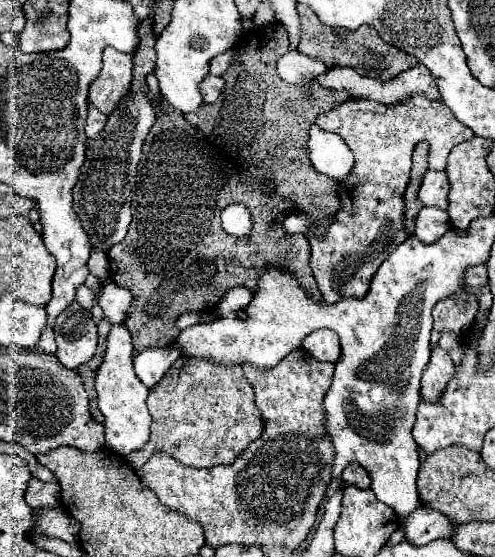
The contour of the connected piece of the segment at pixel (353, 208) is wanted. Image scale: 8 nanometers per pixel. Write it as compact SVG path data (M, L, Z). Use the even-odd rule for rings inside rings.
M414 95L406 103L398 103L398 105L390 105L390 107L370 101L370 99L346 99L346 101L338 103L338 107L332 107L330 111L318 115L316 125L326 131L338 133L356 155L356 165L354 165L350 177L338 185L340 187L338 197L340 197L342 205L334 217L334 223L330 225L326 237L324 239L308 237L310 249L312 249L310 267L314 271L316 283L320 285L320 293L322 293L324 301L328 305L332 305L332 303L342 301L344 297L358 297L358 299L364 297L368 293L368 285L370 285L376 269L382 265L382 261L386 261L388 253L392 253L408 237L402 227L404 189L408 183L410 157L412 157L416 143L426 139L430 146L428 168L434 171L443 171L447 165L448 153L452 151L454 145L468 141L470 137L474 137L474 133L464 123L458 123L458 119L454 119L454 113L446 105L434 103L422 95Z

